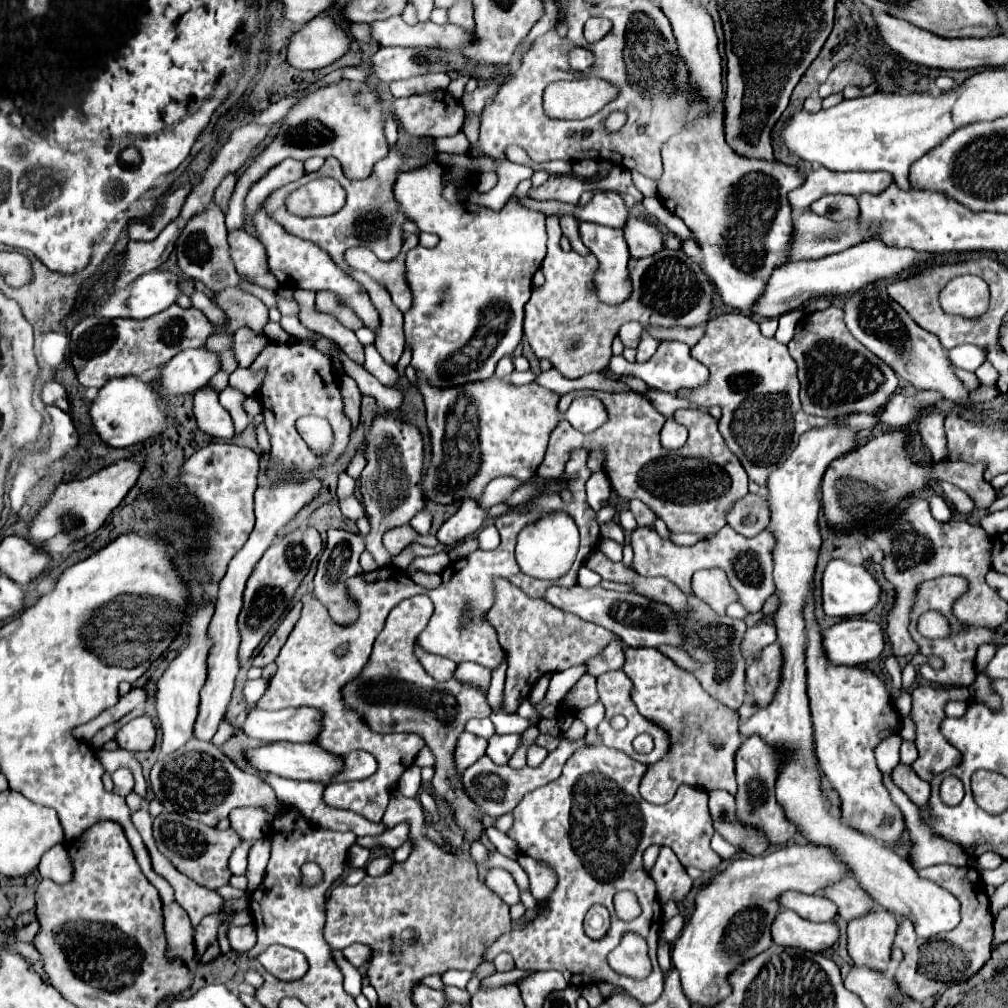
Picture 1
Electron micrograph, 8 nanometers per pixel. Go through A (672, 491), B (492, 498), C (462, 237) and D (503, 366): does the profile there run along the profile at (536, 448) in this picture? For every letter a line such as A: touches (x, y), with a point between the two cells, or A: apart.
A: touches (547, 447)
B: touches (496, 478)
C: touches (451, 385)
D: touches (499, 378)

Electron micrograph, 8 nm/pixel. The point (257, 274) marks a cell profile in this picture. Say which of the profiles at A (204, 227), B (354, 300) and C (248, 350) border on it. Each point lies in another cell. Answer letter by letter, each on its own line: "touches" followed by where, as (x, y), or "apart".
A: touches (231, 257)
B: touches (266, 261)
C: apart

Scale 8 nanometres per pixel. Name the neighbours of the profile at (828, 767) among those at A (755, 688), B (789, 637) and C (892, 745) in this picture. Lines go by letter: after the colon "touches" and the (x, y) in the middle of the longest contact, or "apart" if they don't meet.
A: apart
B: touches (806, 682)
C: touches (876, 746)

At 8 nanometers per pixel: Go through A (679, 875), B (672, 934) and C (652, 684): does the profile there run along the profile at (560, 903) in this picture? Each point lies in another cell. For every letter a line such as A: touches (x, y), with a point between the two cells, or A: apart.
A: touches (675, 854)
B: touches (659, 931)
C: touches (673, 795)

